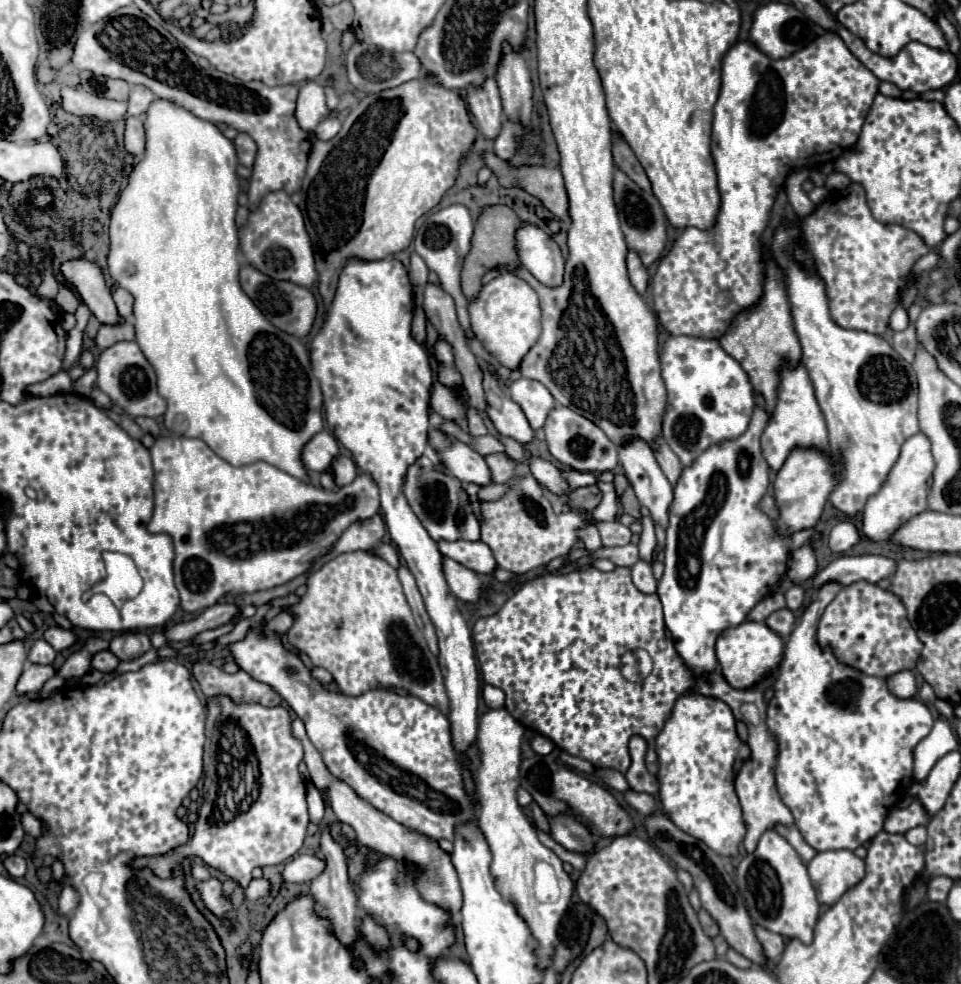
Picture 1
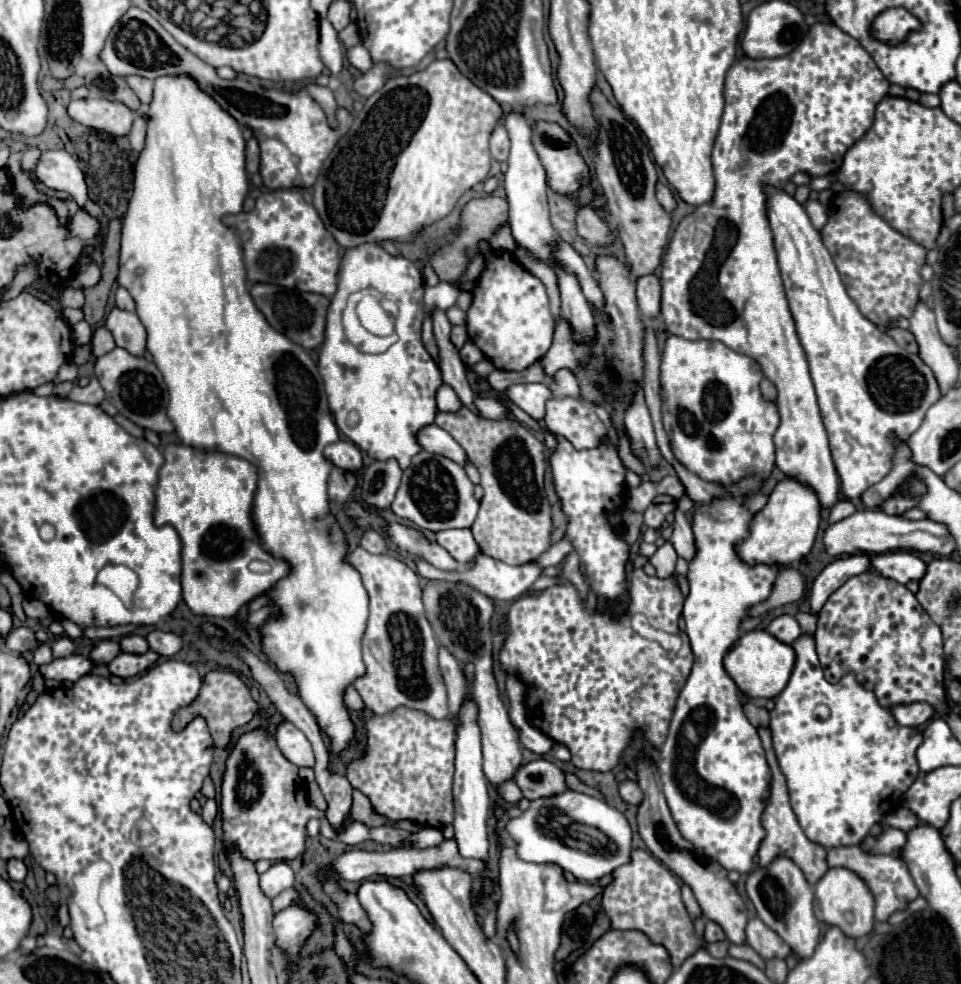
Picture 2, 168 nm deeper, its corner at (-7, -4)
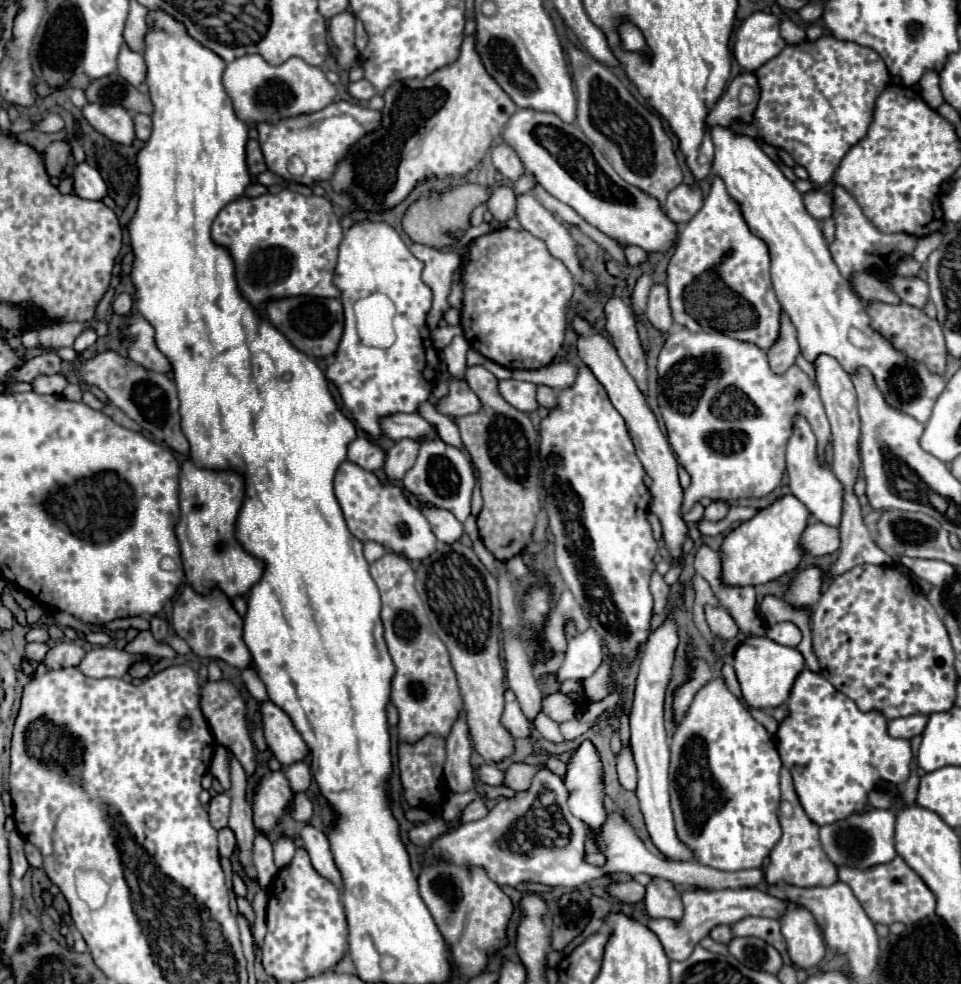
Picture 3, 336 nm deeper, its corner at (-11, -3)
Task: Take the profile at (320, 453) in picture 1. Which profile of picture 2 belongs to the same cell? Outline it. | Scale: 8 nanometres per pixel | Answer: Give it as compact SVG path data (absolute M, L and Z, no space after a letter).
M344 438L326 448L326 458L332 464L336 464L344 470L350 470L350 472L358 472L364 466L362 452L358 450L358 446L354 446L354 442L344 440Z

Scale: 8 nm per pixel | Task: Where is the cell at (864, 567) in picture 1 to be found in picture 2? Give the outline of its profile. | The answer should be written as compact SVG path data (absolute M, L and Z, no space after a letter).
M908 550L874 554L872 568L876 568L882 576L892 578L900 584L906 584L910 580L920 580L922 574L926 574L926 562Z

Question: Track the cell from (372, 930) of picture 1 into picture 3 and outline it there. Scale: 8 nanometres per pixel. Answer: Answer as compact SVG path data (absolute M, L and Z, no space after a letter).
M308 823L302 829L302 841L304 841L304 847L306 847L308 855L310 855L312 867L318 871L318 875L322 875L324 879L328 879L332 885L336 885L336 889L340 893L344 893L342 875L340 875L340 871L338 871L338 867L334 863L328 837L318 827L314 827L312 823Z

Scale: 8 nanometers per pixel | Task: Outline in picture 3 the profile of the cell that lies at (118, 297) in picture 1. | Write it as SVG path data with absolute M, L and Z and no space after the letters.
M120 293L120 295L114 299L112 307L114 307L116 313L120 313L120 315L128 315L128 313L132 311L132 297L130 297L128 293Z

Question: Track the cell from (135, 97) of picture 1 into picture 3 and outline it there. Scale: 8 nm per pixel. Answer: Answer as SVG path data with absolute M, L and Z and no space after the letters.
M126 45L120 49L118 55L118 73L134 87L138 87L140 83L146 81L146 63L144 57L140 53L134 53L130 49L126 49Z

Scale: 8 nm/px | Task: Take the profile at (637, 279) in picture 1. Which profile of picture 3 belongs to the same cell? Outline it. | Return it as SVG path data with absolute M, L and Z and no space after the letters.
M654 285L648 297L648 309L646 309L646 317L648 321L660 329L662 333L666 333L672 327L672 315L670 315L670 307L668 307L668 289L666 285Z

